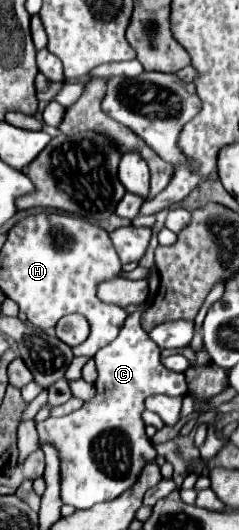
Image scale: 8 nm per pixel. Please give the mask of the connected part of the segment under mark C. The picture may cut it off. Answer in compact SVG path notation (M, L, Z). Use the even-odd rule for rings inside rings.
M133 312L119 336L95 354L97 380L95 396L89 406L61 416L37 422L39 446L51 444L59 454L61 474L61 500L75 508L91 508L99 502L113 500L129 490L141 468L155 460L157 452L147 442L145 422L141 418L145 410L145 398L155 394L185 396L187 382L183 374L171 372L161 364L161 350L155 342L149 342L147 332L139 324L141 312Z

